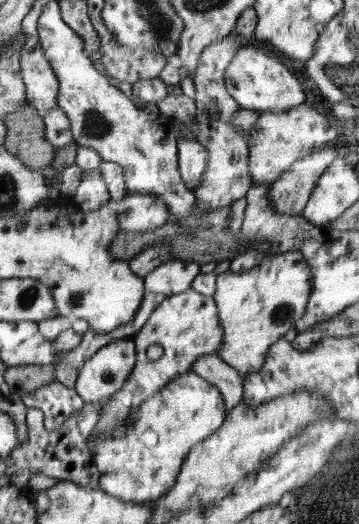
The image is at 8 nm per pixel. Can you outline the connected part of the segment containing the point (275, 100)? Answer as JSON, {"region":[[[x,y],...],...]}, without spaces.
{"region":[[[243,47],[236,51],[230,65],[224,71],[226,89],[240,107],[256,112],[286,111],[298,107],[306,101],[306,94],[302,84],[295,75],[284,67],[272,55],[266,55],[258,49]]]}

